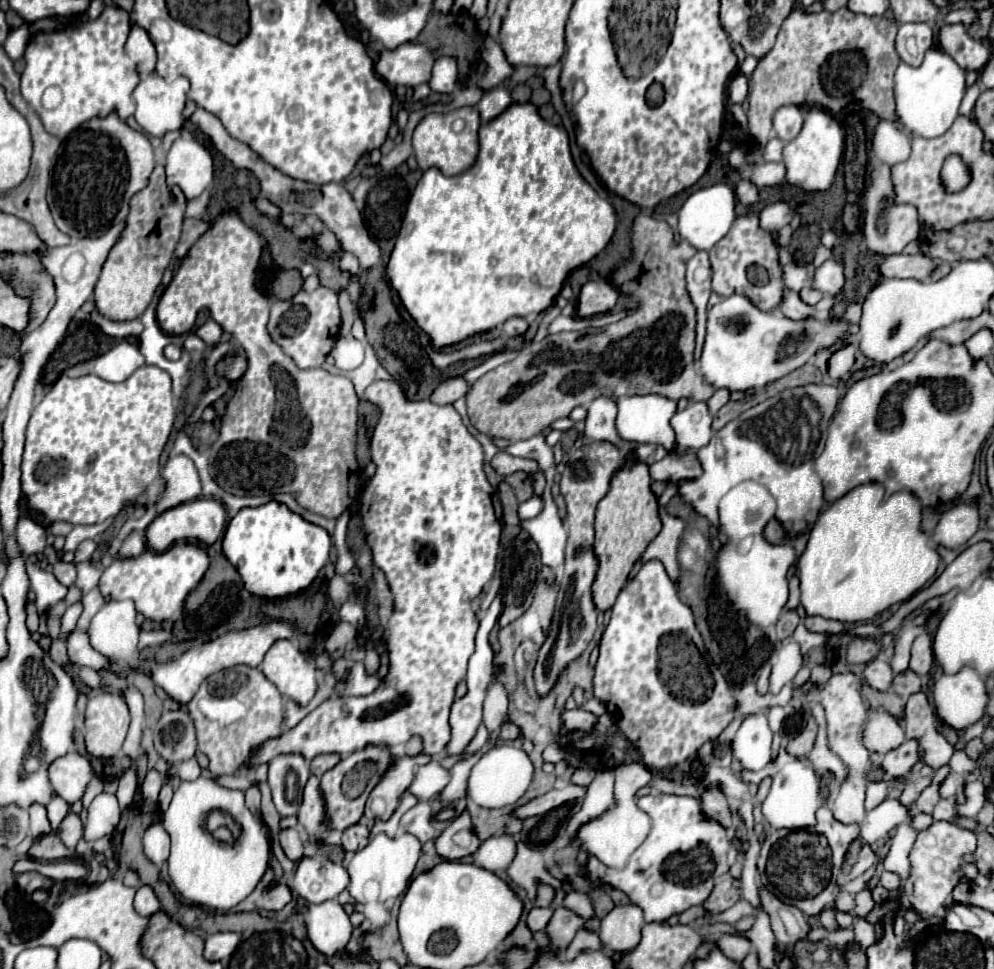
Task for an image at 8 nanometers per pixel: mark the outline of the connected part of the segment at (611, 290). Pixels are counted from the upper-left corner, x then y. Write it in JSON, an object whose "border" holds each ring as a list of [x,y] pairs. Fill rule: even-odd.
{"border":[[[603,279],[589,281],[581,289],[577,315],[579,317],[591,317],[597,313],[607,313],[615,305],[617,297],[619,297],[619,291],[609,281],[603,281]]]}

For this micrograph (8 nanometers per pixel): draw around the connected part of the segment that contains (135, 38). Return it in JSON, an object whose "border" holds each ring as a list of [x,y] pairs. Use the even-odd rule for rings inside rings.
{"border":[[[139,25],[131,27],[127,51],[131,55],[137,55],[135,59],[137,59],[137,69],[139,69],[141,77],[147,77],[149,73],[155,71],[155,47],[153,47],[149,35],[145,33],[145,29]]]}

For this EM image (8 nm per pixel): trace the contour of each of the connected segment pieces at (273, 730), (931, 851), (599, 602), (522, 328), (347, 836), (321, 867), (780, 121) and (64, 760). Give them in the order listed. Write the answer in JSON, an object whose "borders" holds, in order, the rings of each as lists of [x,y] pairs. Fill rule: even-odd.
{"borders":[[[[237,665],[211,675],[187,707],[197,729],[199,751],[209,757],[209,771],[215,775],[237,775],[251,749],[281,733],[281,693],[257,667]]],[[[935,821],[931,827],[917,833],[911,859],[911,875],[903,883],[903,897],[901,905],[909,905],[917,909],[921,915],[939,915],[951,903],[951,893],[961,881],[961,865],[963,857],[973,853],[977,847],[975,831],[967,831],[957,823],[949,821]]],[[[633,463],[629,469],[617,471],[611,481],[609,493],[601,499],[595,515],[595,557],[597,557],[597,575],[593,581],[593,603],[599,611],[609,611],[619,591],[629,581],[629,573],[639,557],[645,553],[649,543],[659,535],[661,521],[659,521],[659,505],[655,495],[651,493],[651,477],[647,465]]],[[[513,317],[509,321],[505,321],[503,331],[507,337],[521,337],[529,328],[528,322],[524,318]]],[[[363,823],[351,825],[343,833],[343,849],[347,853],[357,853],[357,851],[361,851],[369,843],[369,839],[371,837],[369,837],[369,827],[367,825],[363,825]]],[[[303,857],[293,879],[295,891],[309,903],[323,903],[335,899],[347,885],[347,869],[321,857]]],[[[787,105],[787,107],[781,107],[775,117],[773,117],[773,129],[777,133],[777,137],[781,141],[791,141],[799,135],[801,127],[803,127],[803,111],[801,107],[795,107],[795,105]]],[[[69,751],[65,757],[59,757],[49,765],[49,781],[59,797],[63,797],[69,805],[81,801],[89,781],[93,779],[93,767],[87,757],[77,751]]]]}

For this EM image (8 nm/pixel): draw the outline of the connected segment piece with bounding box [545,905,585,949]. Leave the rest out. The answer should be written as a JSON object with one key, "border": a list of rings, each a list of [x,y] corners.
{"border":[[[561,905],[555,909],[555,915],[549,921],[549,929],[545,931],[551,937],[551,945],[555,949],[563,949],[569,943],[569,939],[573,939],[573,935],[583,927],[583,923],[585,923],[583,917]]]}

